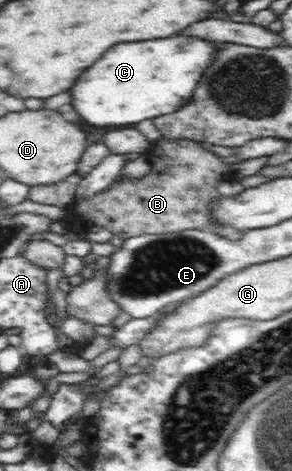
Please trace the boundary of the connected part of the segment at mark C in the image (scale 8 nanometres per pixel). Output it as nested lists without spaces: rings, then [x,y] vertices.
[[[175,34],[163,40],[117,44],[75,80],[75,88],[67,90],[71,95],[71,112],[77,114],[70,116],[89,126],[105,128],[137,125],[142,120],[168,115],[190,100],[202,70],[211,64],[211,56],[213,46],[202,37]]]

